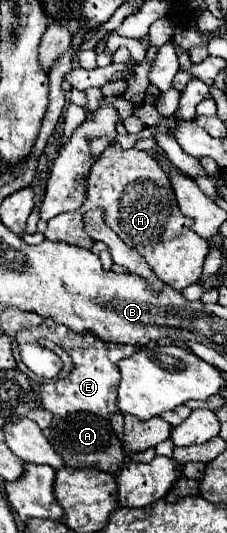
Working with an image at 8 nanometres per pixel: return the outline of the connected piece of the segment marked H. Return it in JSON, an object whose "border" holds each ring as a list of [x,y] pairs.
{"border":[[[98,159],[92,165],[90,175],[86,179],[86,201],[82,203],[82,207],[78,211],[68,211],[64,215],[56,215],[54,219],[50,219],[48,221],[48,229],[44,231],[46,239],[50,239],[50,241],[66,241],[66,243],[71,245],[91,249],[95,241],[84,231],[84,214],[88,213],[90,209],[102,209],[106,225],[122,241],[126,241],[128,247],[134,247],[146,259],[146,263],[152,267],[152,271],[164,283],[168,283],[172,289],[182,291],[184,287],[188,287],[188,285],[192,285],[192,283],[196,283],[200,279],[200,275],[202,275],[202,263],[204,263],[204,257],[208,253],[208,241],[204,241],[202,237],[194,235],[194,231],[190,231],[192,219],[186,217],[180,211],[168,173],[162,171],[162,167],[158,167],[156,163],[120,165],[120,167],[114,167],[110,171],[100,171],[100,159]]]}

